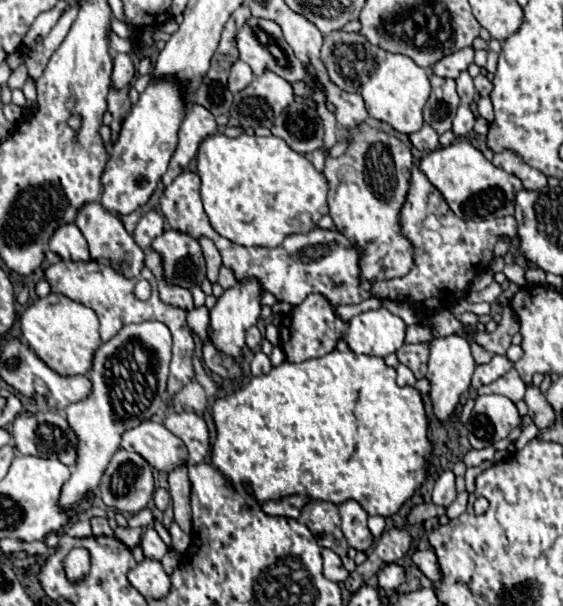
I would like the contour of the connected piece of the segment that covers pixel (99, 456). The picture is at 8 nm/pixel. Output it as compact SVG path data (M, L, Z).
M162 322L128 324L114 338L100 344L88 372L88 380L92 382L90 394L66 408L68 424L78 434L80 448L72 476L62 488L62 508L80 502L86 494L96 490L112 454L120 448L122 432L150 420L158 410L164 408L170 356L172 334Z

